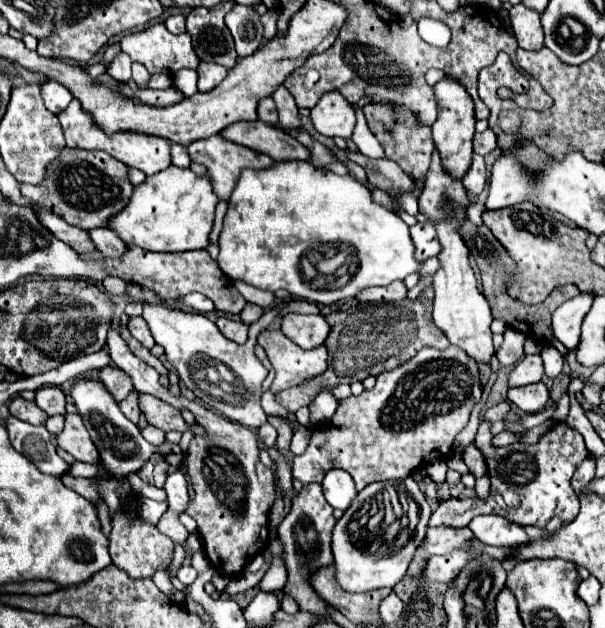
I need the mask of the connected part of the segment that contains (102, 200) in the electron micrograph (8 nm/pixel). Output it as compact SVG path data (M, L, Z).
M65 147L61 155L49 163L47 173L41 189L37 189L37 207L49 207L49 211L55 211L67 223L85 231L105 227L107 219L119 213L133 193L133 185L127 179L127 167L103 151Z

